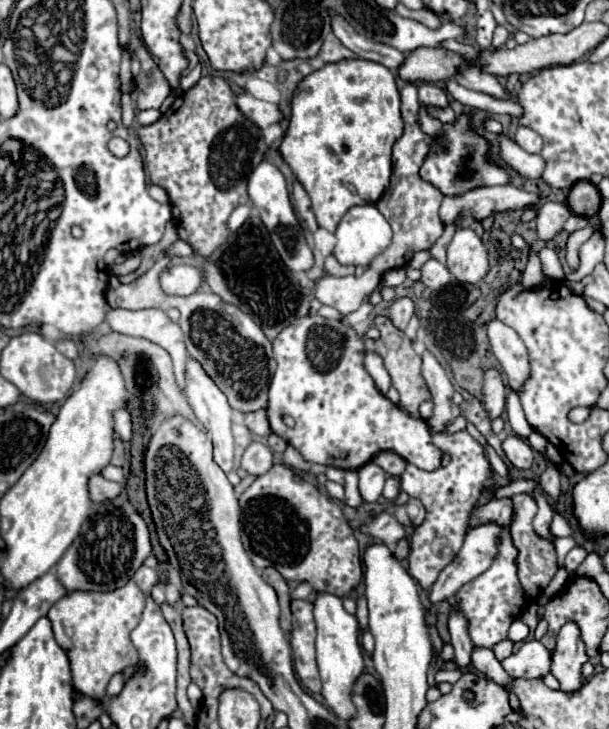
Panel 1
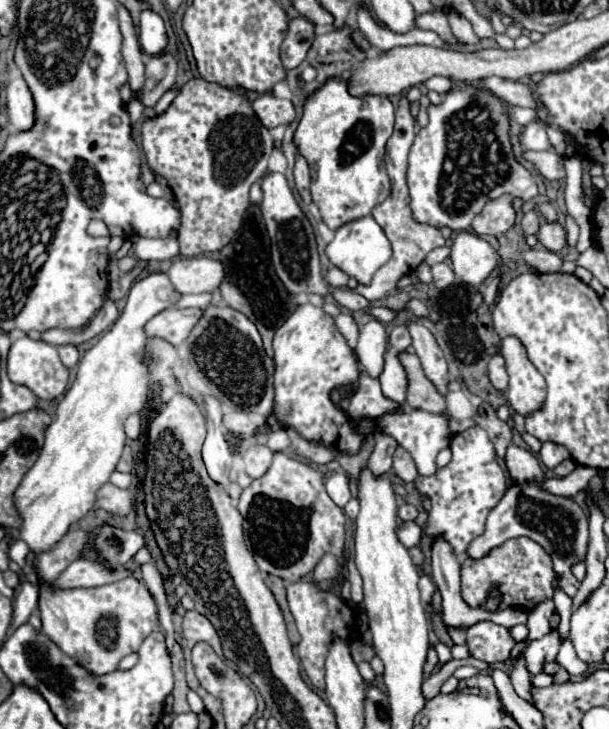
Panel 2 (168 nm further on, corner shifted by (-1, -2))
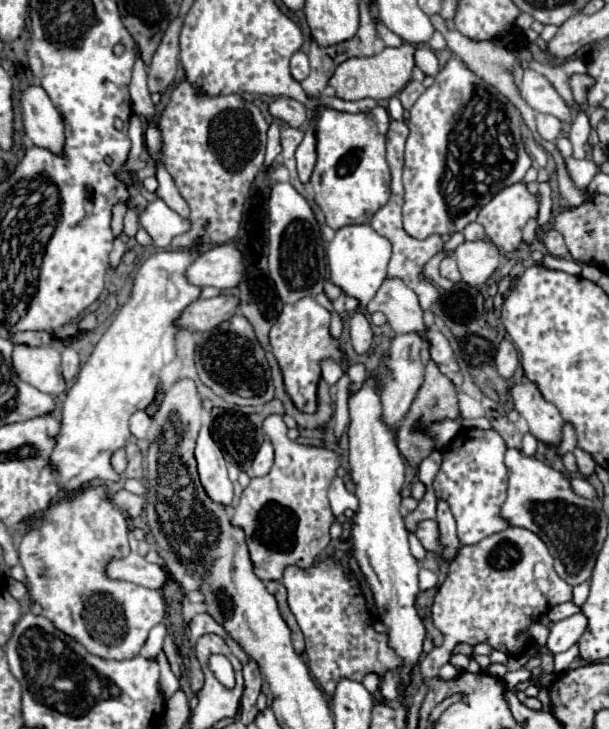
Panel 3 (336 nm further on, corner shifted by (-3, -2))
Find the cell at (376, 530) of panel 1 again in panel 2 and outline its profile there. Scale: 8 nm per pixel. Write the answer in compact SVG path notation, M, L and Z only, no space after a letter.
M405 521L405 523L401 523L397 527L397 537L401 539L401 543L405 547L419 545L421 543L421 535L423 535L423 529L417 523L413 523L413 521Z

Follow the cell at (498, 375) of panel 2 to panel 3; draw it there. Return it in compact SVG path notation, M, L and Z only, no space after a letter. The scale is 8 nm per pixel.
M507 339L501 341L499 351L497 351L497 357L495 357L495 363L497 363L497 369L499 369L501 377L511 379L511 375L515 373L517 363L519 363L519 359L517 359L517 351L515 351L515 347L513 347L511 341L507 341Z

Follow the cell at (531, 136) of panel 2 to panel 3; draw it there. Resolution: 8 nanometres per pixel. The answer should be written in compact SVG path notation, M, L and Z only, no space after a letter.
M537 113L537 131L543 139L555 141L561 133L561 127L563 127L563 123L557 117L547 115L547 113Z

